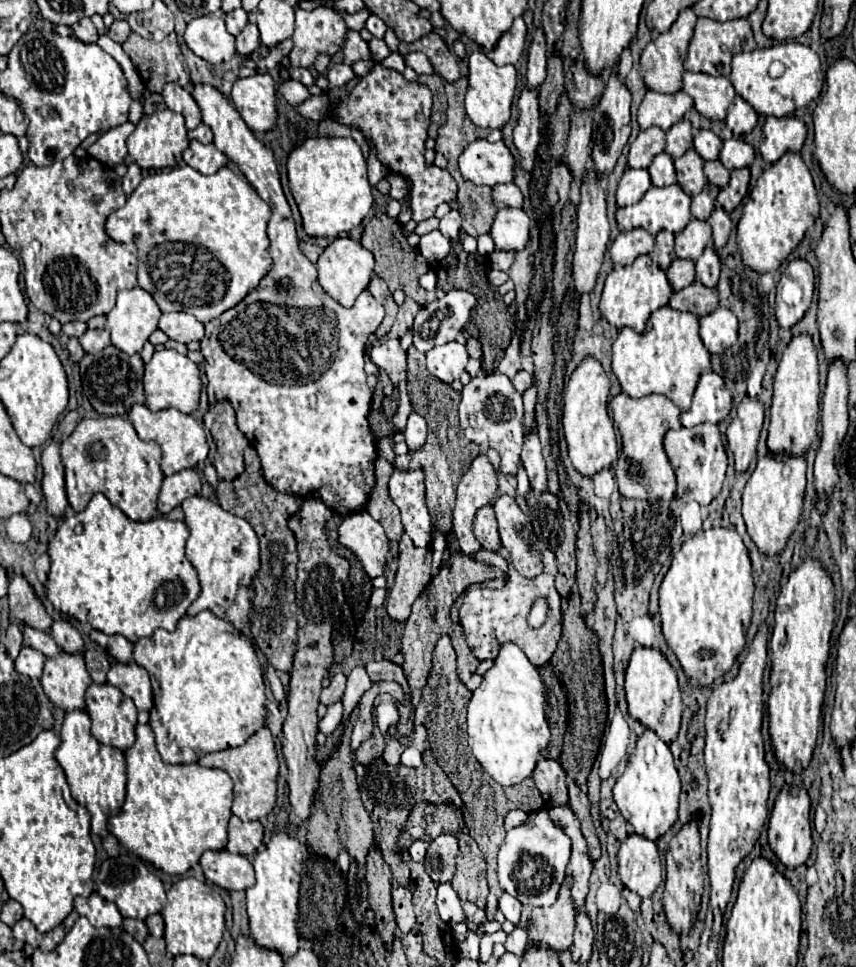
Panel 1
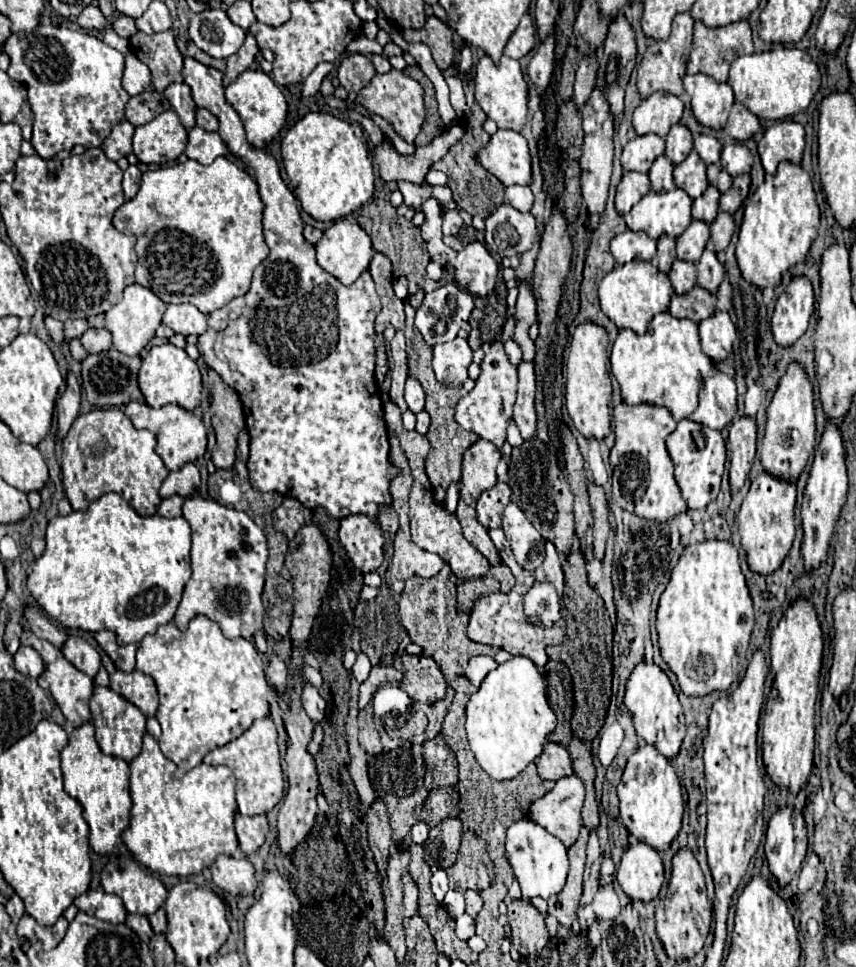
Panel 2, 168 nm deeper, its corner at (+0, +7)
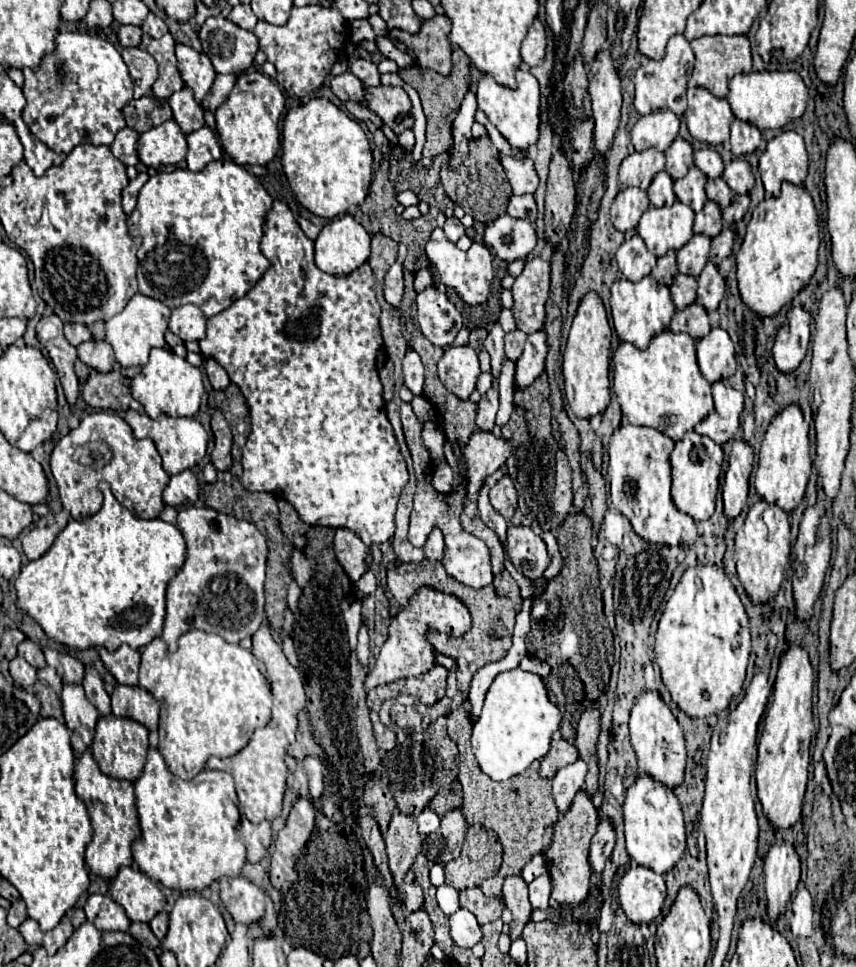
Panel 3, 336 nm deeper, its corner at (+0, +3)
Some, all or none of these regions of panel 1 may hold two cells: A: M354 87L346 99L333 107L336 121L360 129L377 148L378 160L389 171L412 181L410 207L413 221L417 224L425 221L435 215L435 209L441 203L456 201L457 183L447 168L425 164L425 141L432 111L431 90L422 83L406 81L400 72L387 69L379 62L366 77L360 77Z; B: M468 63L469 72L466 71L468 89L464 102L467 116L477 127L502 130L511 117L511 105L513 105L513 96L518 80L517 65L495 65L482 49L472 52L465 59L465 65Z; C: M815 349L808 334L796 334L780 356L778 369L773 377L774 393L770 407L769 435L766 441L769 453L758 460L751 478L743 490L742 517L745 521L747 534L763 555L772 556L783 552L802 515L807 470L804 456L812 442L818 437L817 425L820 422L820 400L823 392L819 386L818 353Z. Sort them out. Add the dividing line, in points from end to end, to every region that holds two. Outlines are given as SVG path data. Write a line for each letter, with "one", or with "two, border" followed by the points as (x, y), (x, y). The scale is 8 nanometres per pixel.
A: one
B: one
C: two, border (769, 452), (774, 454), (787, 453), (790, 456), (803, 457)

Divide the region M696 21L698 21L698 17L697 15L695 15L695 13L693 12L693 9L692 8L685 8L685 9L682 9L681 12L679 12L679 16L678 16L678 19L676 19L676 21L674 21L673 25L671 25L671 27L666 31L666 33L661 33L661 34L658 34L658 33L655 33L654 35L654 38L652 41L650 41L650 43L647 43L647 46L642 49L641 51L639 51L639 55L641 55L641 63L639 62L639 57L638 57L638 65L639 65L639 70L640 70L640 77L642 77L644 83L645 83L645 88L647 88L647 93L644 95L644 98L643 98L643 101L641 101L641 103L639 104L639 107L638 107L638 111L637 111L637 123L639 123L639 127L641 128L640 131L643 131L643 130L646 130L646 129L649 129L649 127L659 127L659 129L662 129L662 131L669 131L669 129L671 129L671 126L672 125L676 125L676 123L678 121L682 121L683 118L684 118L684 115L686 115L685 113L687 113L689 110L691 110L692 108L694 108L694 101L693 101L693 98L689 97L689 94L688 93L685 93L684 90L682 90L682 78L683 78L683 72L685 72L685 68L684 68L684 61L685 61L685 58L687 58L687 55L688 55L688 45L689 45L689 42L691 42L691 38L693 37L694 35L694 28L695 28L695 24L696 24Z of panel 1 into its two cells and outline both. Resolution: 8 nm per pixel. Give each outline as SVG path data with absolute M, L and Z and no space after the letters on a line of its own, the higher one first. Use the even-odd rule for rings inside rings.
M692 8L682 9L678 19L674 21L666 33L655 33L653 40L639 51L638 54L641 55L641 63L638 57L640 77L642 77L647 90L665 94L673 94L682 90L683 72L686 71L684 61L688 55L688 45L694 35L696 21L698 21L698 17Z
M647 90L637 111L637 123L640 131L649 127L659 127L662 131L669 131L672 125L682 121L685 113L694 108L693 98L684 90L677 93L665 94Z

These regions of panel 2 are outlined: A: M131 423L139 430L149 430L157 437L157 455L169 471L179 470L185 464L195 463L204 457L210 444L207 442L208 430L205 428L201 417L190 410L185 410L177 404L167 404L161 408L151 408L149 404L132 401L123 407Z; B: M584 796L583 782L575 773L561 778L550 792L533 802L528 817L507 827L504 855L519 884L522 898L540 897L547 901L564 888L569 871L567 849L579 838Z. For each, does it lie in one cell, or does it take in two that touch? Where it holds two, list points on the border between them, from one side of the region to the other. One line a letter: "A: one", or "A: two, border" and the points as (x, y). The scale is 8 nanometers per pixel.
A: one
B: two, border (527, 817), (543, 825), (556, 835), (567, 848)

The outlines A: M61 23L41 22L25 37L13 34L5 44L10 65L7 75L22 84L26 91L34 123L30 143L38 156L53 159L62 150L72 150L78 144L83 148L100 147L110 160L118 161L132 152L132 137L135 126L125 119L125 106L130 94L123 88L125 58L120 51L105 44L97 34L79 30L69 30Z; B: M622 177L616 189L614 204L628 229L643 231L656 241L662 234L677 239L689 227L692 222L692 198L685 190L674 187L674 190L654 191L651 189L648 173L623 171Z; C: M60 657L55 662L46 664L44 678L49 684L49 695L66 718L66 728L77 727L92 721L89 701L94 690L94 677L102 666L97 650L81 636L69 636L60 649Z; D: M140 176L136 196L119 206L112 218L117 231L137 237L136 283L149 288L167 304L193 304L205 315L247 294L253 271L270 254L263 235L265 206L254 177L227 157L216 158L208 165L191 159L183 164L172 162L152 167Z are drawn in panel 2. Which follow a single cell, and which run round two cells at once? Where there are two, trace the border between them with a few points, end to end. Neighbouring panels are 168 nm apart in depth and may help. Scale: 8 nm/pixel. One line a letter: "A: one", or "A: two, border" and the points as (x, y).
A: two, border (126, 119), (116, 122), (109, 129), (100, 146)
B: two, border (651, 190), (629, 211), (622, 215)
C: two, border (61, 655), (64, 655), (76, 667), (93, 679)
D: one

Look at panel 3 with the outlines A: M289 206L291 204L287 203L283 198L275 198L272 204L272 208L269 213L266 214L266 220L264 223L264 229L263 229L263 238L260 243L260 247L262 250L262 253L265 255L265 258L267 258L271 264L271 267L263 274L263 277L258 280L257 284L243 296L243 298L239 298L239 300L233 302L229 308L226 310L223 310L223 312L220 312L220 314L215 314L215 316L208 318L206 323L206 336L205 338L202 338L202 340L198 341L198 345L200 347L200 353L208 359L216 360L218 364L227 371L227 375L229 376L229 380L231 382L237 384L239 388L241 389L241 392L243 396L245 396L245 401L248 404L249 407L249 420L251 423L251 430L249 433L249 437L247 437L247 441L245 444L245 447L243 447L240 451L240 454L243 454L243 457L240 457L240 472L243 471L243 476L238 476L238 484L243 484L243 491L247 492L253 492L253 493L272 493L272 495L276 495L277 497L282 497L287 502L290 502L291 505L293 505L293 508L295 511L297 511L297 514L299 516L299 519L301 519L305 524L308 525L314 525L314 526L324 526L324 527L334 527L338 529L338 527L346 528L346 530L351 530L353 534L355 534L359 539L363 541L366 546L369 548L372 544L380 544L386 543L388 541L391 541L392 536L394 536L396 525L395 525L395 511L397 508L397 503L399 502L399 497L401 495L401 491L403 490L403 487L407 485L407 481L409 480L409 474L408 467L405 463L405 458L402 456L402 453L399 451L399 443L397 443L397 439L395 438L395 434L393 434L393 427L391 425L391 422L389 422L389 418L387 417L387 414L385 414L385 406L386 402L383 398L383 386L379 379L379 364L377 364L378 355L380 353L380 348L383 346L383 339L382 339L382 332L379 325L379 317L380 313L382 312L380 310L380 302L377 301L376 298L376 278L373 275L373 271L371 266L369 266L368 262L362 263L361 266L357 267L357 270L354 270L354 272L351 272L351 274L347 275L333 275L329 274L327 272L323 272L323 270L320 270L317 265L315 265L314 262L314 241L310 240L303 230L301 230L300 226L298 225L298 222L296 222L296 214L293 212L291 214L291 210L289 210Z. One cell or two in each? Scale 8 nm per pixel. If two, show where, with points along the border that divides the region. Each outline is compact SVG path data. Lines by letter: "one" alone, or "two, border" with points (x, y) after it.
A: one

